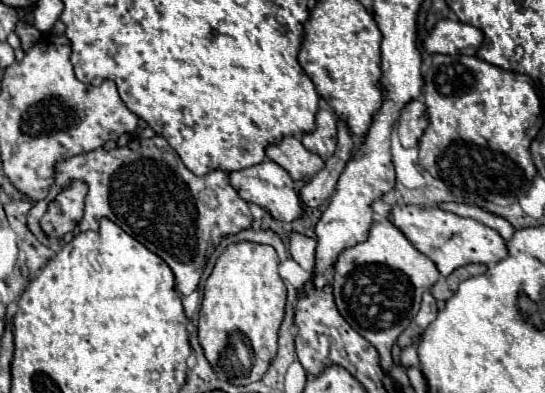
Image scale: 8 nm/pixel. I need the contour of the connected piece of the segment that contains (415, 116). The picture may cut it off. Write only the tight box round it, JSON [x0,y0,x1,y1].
[399,99,429,147]

